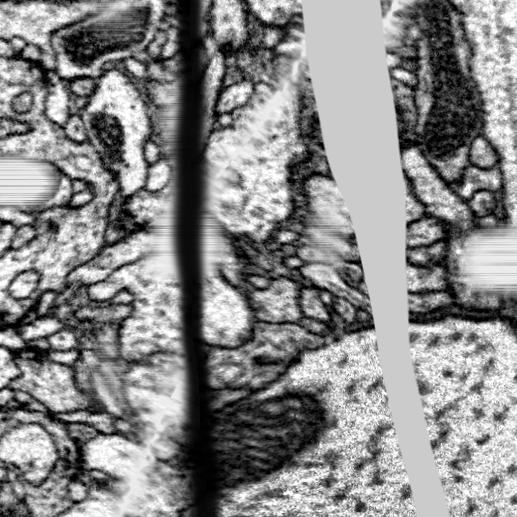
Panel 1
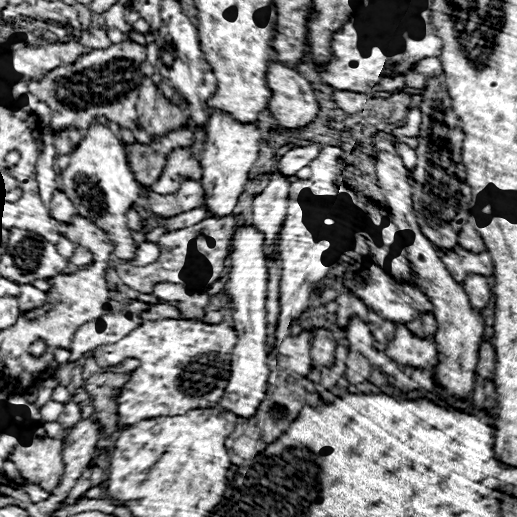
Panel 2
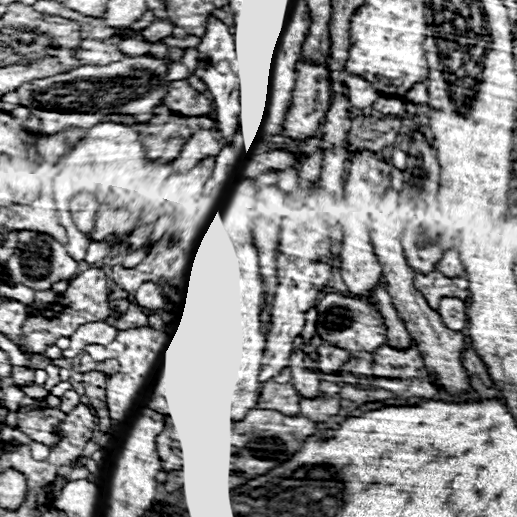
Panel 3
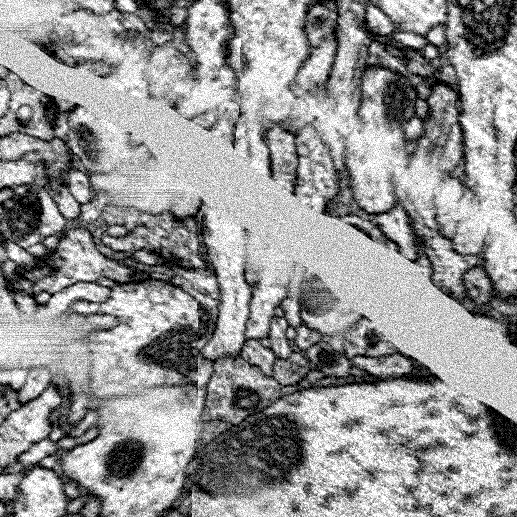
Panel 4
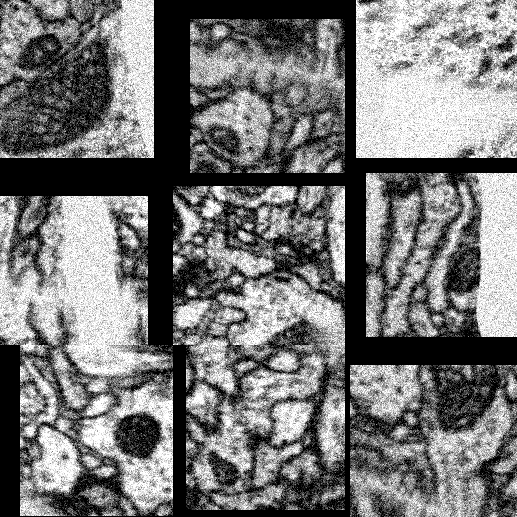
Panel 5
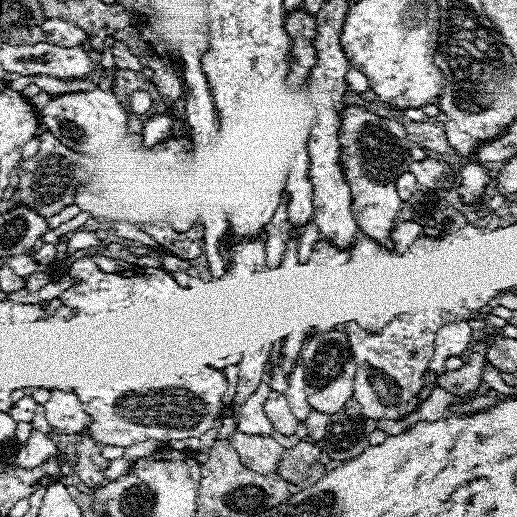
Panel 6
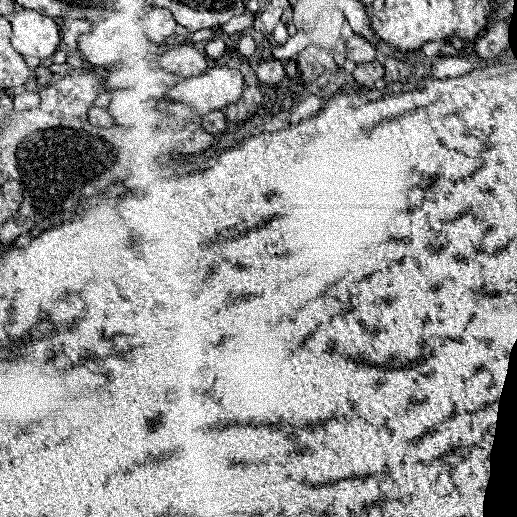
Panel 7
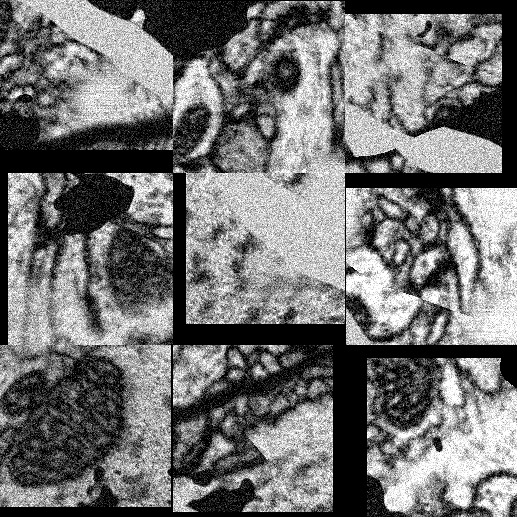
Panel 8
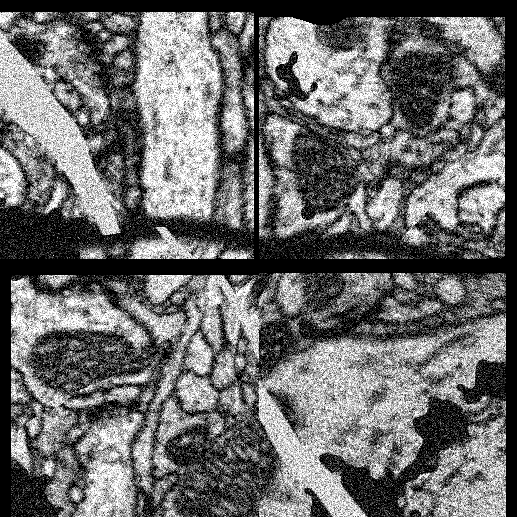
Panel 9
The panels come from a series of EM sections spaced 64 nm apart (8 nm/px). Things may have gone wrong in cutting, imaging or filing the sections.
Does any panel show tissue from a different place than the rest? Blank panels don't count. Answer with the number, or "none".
7

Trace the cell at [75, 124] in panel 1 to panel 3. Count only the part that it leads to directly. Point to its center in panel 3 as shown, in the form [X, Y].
[83, 210]

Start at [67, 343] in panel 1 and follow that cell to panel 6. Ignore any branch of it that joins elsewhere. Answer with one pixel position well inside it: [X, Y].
[39, 447]

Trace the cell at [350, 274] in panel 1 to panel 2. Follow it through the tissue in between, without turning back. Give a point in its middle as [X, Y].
[378, 326]

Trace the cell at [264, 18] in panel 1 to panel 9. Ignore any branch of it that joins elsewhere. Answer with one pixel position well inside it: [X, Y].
[317, 60]

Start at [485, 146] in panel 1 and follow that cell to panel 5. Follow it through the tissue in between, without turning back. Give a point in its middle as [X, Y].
[286, 360]

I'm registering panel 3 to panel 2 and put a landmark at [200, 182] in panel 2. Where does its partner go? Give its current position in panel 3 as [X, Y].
[217, 163]

